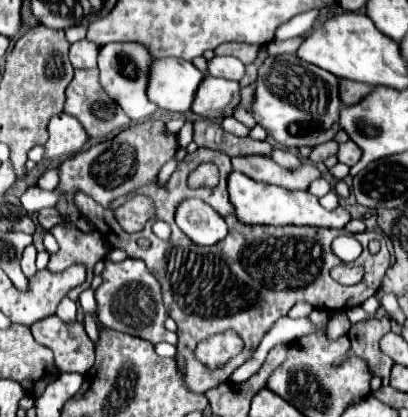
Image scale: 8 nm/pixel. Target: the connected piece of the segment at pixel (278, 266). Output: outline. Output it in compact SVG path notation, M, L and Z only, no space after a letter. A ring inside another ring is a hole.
M198 148L194 154L188 154L184 162L178 166L178 170L170 176L170 182L160 188L156 184L144 186L124 198L118 198L110 202L110 206L102 206L88 198L86 194L78 194L78 208L84 210L84 214L94 222L102 224L102 232L112 248L124 248L130 258L140 258L148 270L162 282L162 296L168 310L168 316L174 318L178 324L178 354L186 360L186 366L180 370L184 376L184 383L194 392L206 392L208 388L220 386L230 378L230 374L248 362L256 348L260 346L260 340L264 334L272 328L272 324L286 316L288 310L296 302L308 302L312 306L324 308L324 310L348 310L354 306L360 306L364 300L374 296L378 288L382 286L382 280L386 276L386 270L390 268L390 252L386 248L384 236L380 232L366 230L362 234L356 234L356 240L362 244L362 254L352 262L352 266L362 266L366 270L362 282L356 286L344 286L330 278L330 270L336 264L342 264L342 260L332 252L332 242L336 236L340 236L344 230L332 230L332 228L312 228L312 226L250 226L238 220L236 208L232 206L226 190L226 176L230 172L230 158L222 152L210 150L210 148ZM202 162L212 162L218 166L220 182L214 188L200 186L190 190L186 186L186 176ZM146 194L156 208L156 218L162 218L172 228L172 240L164 242L152 234L152 222L148 220L146 228L136 234L128 234L116 220L114 210L130 196ZM186 198L202 198L208 202L216 212L222 212L222 218L228 224L228 236L220 240L214 246L198 246L194 244L174 222L176 206L184 202ZM138 238L148 238L152 244L148 250L140 248L136 244ZM372 238L378 238L382 242L382 250L378 254L370 254L368 242ZM224 330L236 330L240 338L244 340L244 350L240 356L232 358L228 366L216 368L216 370L204 370L204 362L196 358L196 346L204 342L204 338L210 338L212 334L224 332Z

